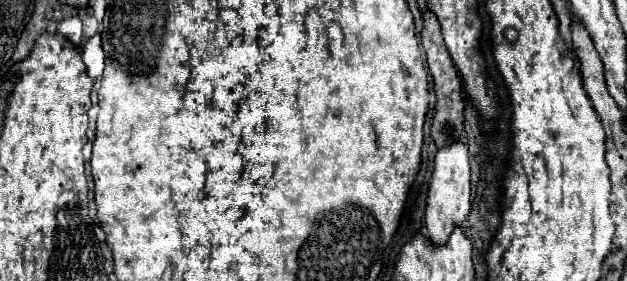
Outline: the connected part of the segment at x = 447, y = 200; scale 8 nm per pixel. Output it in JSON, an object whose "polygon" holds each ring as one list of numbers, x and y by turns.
{"polygon":[[463,141,451,143,443,147,435,155,435,171,429,185,427,195,427,211,425,211,425,229,429,241,437,247,449,241,449,235,455,227,463,227,471,213,471,189,469,189,469,153]]}

